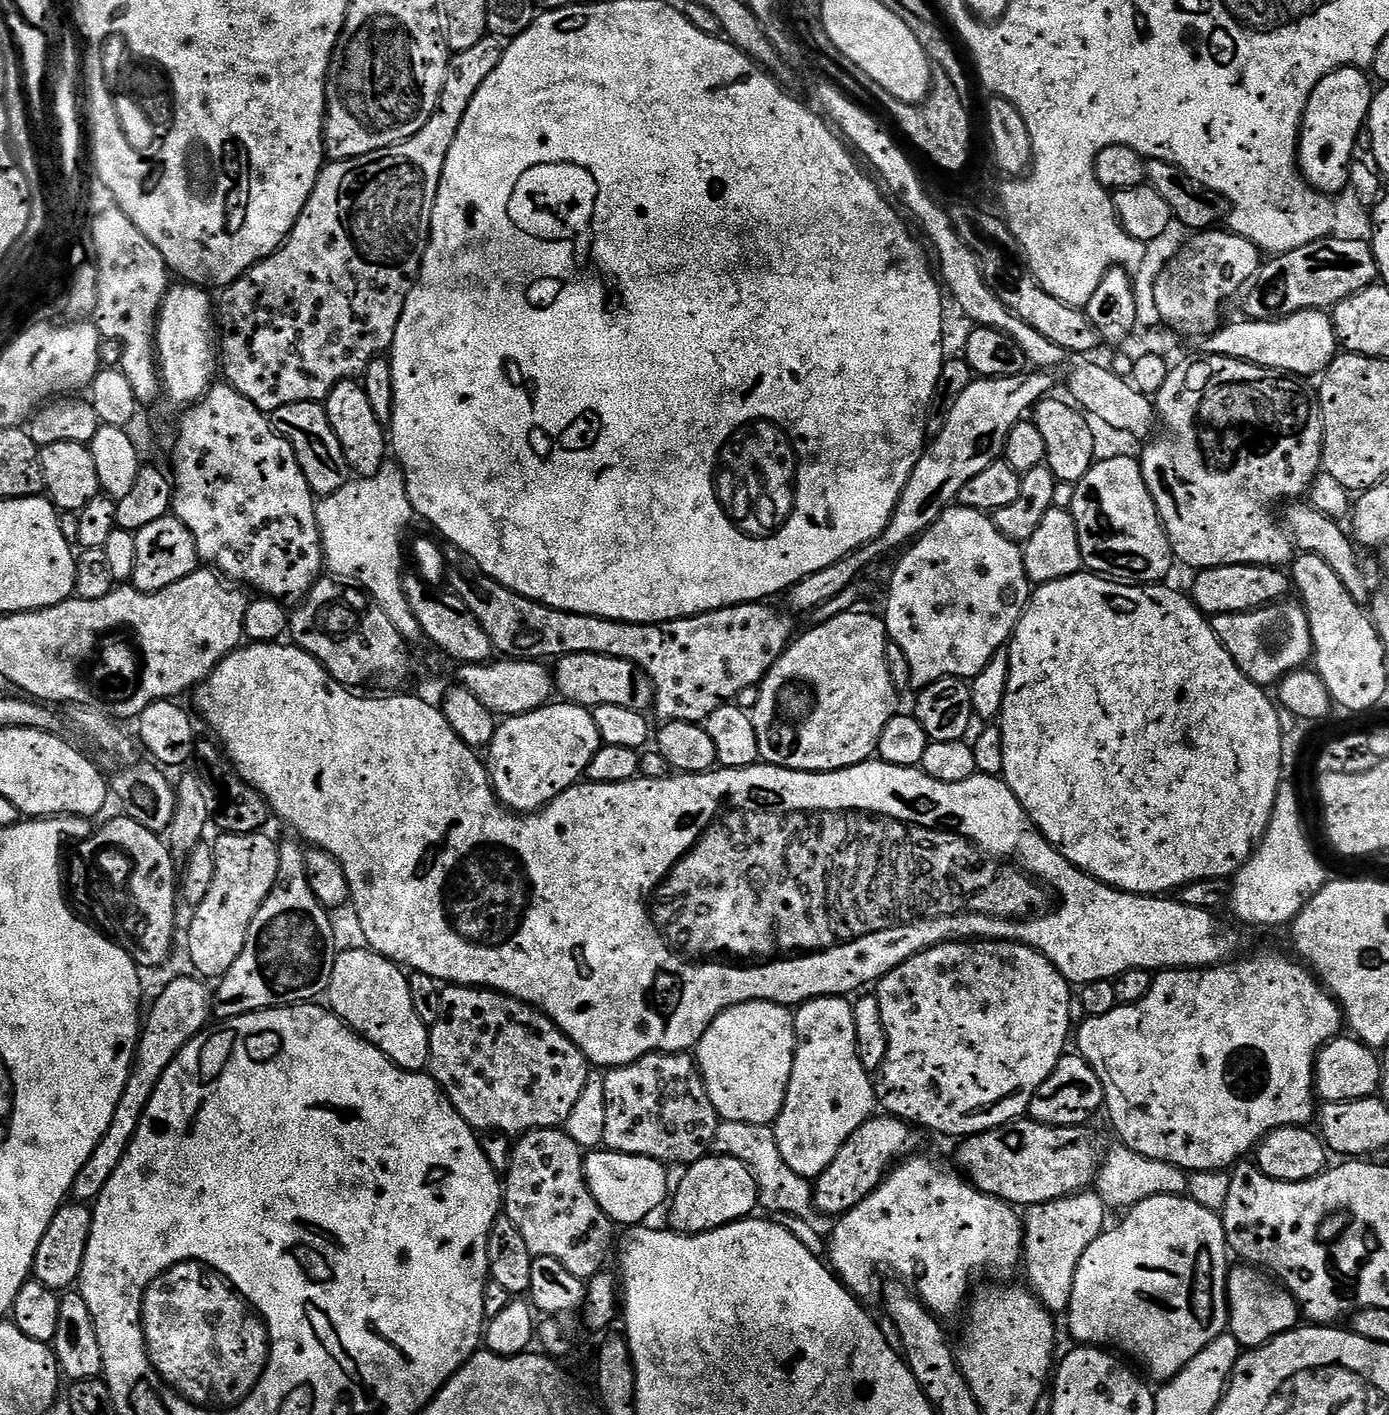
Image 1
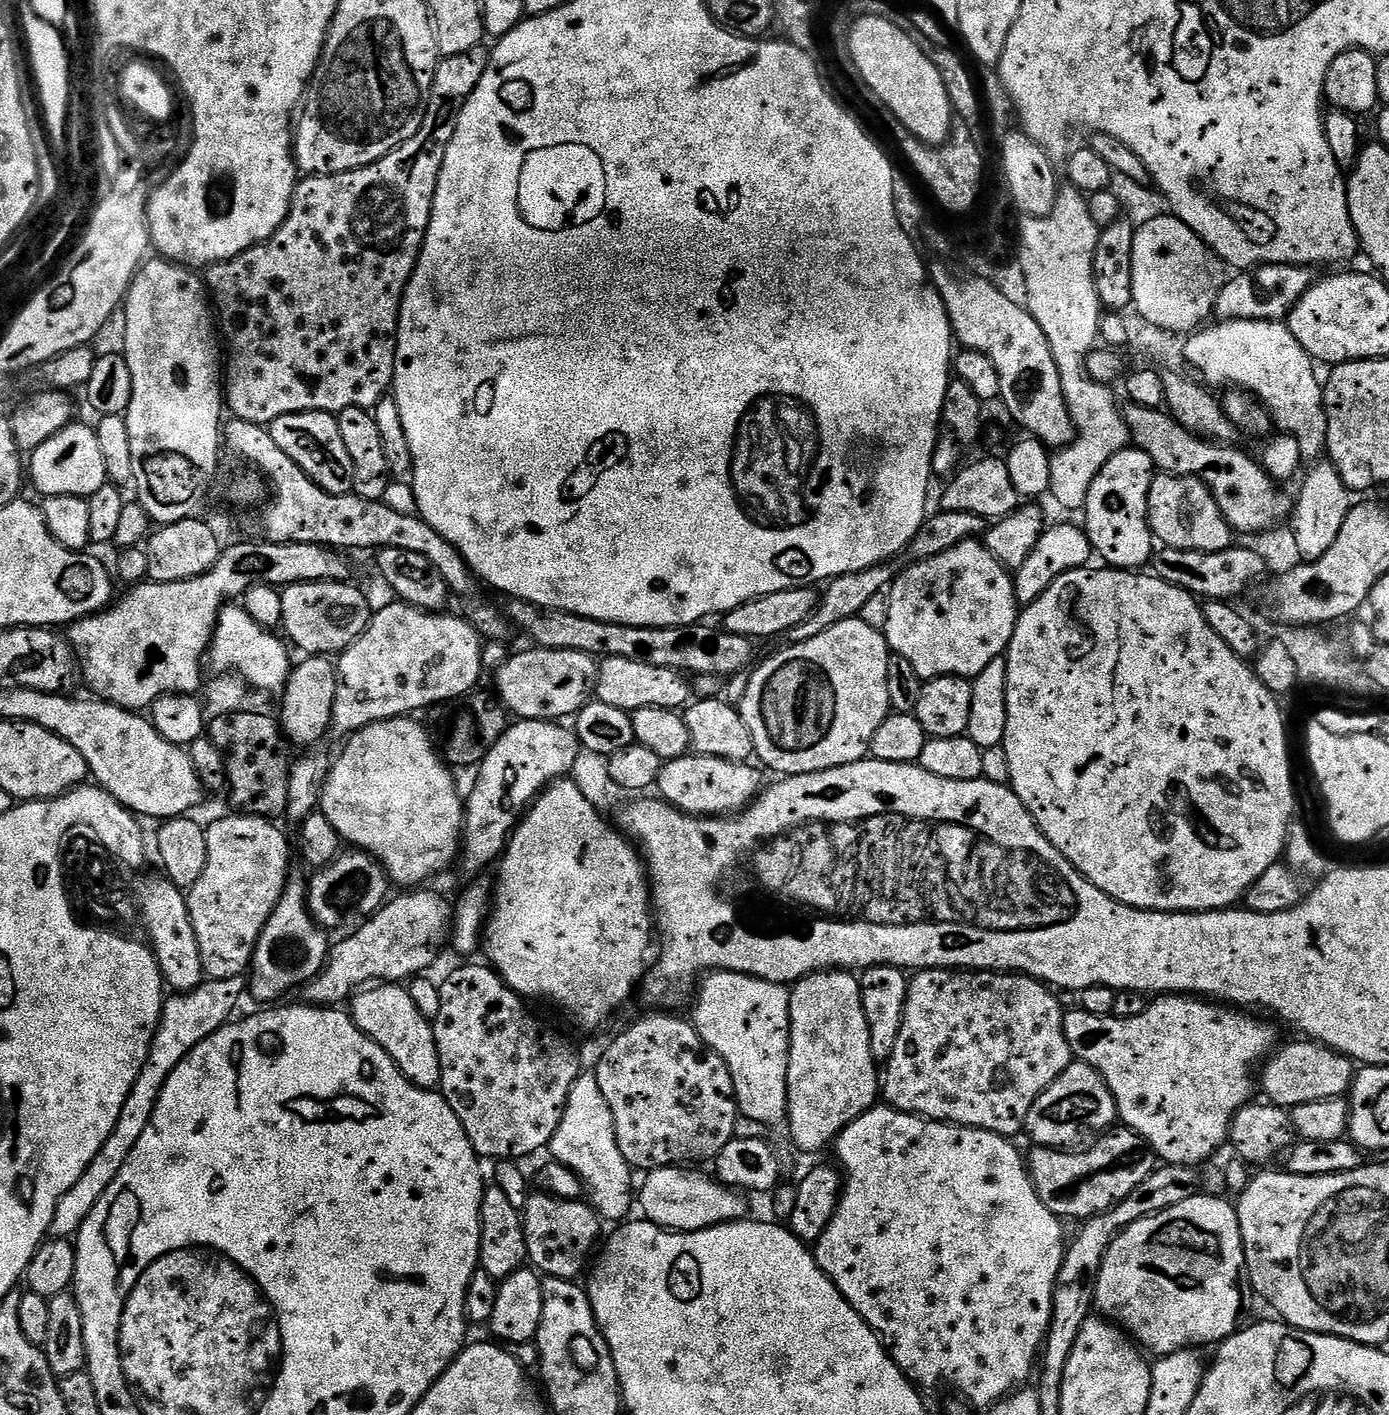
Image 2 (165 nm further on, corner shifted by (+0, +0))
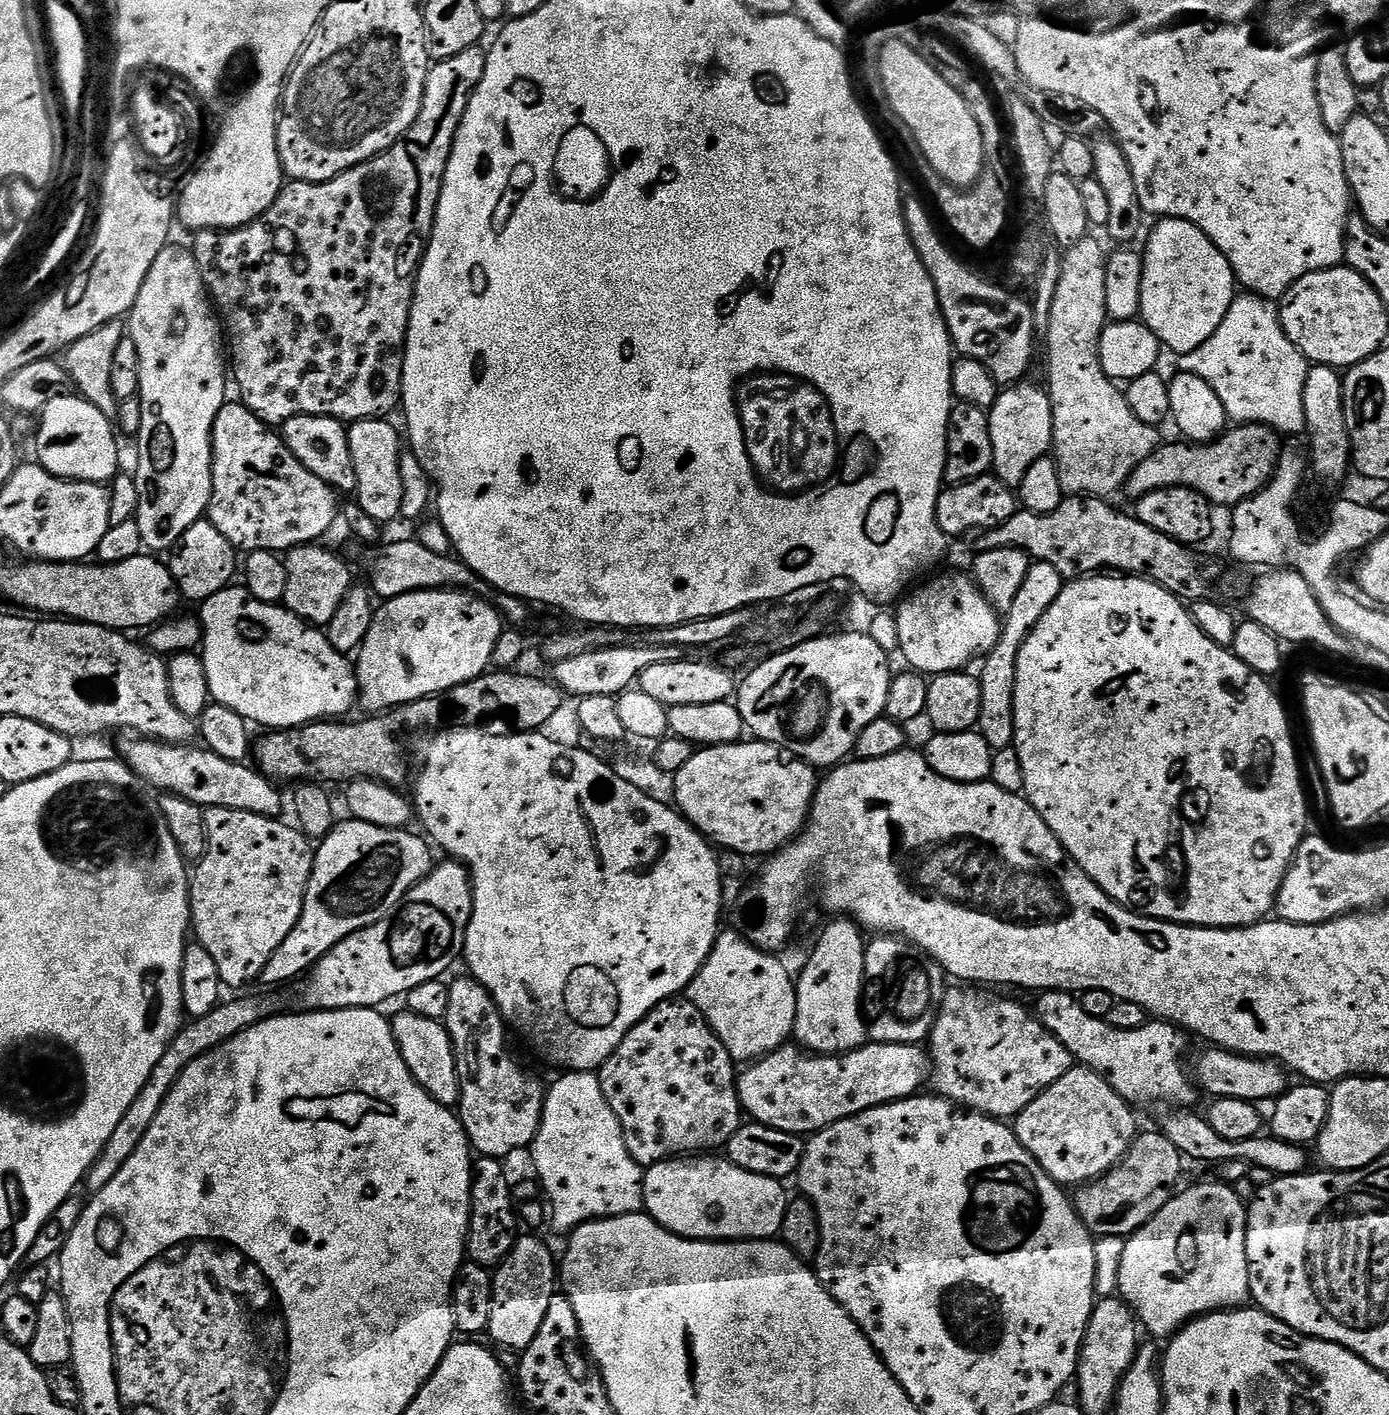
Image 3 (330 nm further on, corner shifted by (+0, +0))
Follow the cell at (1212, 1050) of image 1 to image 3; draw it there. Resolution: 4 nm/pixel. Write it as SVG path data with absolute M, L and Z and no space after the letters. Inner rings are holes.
M1044 990L1039 993L1036 1000L1035 1015L1046 1025L1070 1050L1073 1061L1077 1065L1089 1068L1091 1072L1097 1072L1103 1080L1108 1081L1108 1085L1123 1100L1127 1100L1133 1106L1139 1104L1168 1104L1164 1106L1192 1106L1196 1100L1197 1085L1193 1077L1184 1069L1184 1064L1180 1061L1180 1055L1188 1048L1189 1037L1183 1031L1177 1029L1176 1025L1168 1023L1167 1020L1149 1019L1148 1023L1138 1026L1138 1030L1118 1030L1118 1026L1110 1026L1107 1020L1099 1020L1086 1010L1082 1010L1079 999L1073 993L1061 992L1059 990Z

